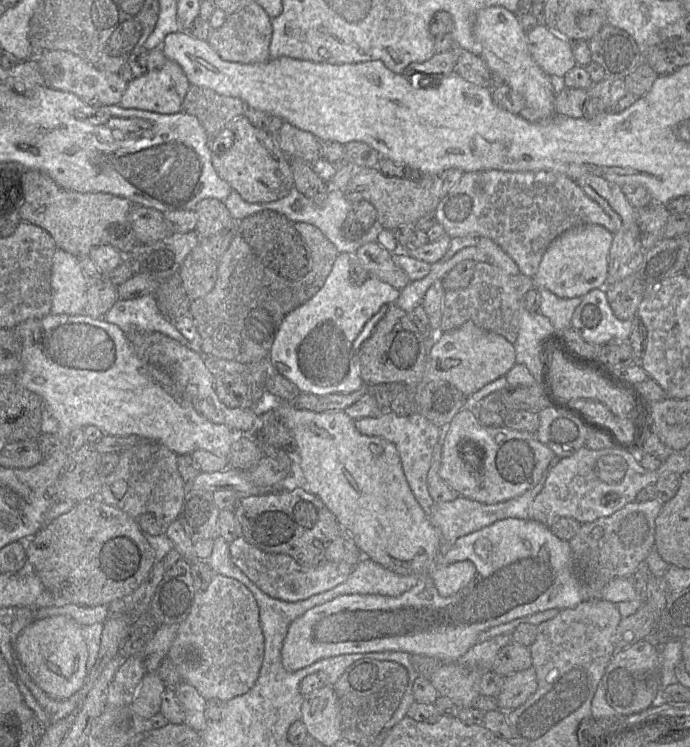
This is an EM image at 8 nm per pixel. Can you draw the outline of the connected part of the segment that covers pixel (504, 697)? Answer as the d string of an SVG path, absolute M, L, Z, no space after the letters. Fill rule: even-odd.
M533 667L505 676L504 685L497 695L498 708L507 712L521 706L537 689Z

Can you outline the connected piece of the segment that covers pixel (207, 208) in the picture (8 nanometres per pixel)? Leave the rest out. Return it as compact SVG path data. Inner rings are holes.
M215 198L203 199L194 212L197 217L195 231L202 238L221 233L236 225L224 203Z

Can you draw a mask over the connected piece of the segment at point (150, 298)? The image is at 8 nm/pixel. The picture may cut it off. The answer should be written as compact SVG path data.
M155 293L129 300L118 299L102 318L118 326L127 337L135 332L157 332L194 350L192 343L160 313Z

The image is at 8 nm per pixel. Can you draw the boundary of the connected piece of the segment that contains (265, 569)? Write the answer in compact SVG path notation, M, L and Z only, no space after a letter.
M243 536L229 543L229 553L233 563L264 593L272 598L287 602L305 600L333 589L345 582L356 568L346 562L327 562L318 567L299 564L285 554L265 552L245 540Z

